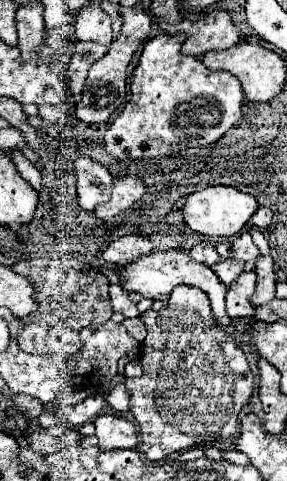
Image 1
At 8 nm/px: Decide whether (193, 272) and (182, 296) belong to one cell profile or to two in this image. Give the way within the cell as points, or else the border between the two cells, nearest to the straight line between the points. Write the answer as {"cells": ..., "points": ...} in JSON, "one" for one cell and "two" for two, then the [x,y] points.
{"cells":"two","points":[[154,301],[168,300],[174,288],[179,285],[195,286],[208,295],[212,312],[220,321],[223,331],[235,337]]}

